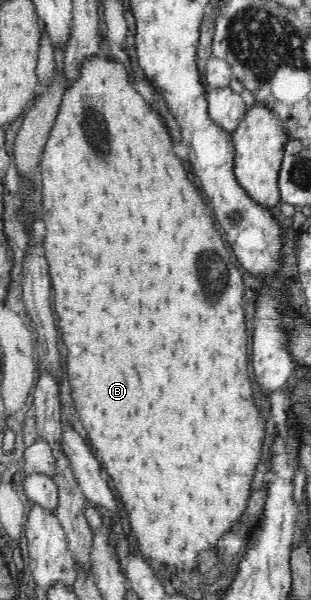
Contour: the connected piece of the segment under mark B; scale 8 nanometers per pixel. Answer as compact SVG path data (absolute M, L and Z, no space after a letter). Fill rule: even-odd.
M92 55L88 57L82 65L80 65L80 77L70 85L65 87L63 101L60 105L60 110L54 125L48 134L48 139L41 155L40 166L40 187L42 190L42 208L44 208L44 217L42 220L46 223L46 235L44 236L45 241L43 244L44 252L46 257L50 261L50 277L52 277L52 287L56 289L54 291L54 305L56 305L56 313L58 313L58 319L60 319L60 331L62 331L62 337L64 337L64 345L68 349L68 381L70 381L70 389L72 389L72 399L76 403L76 411L80 415L80 421L84 425L84 429L88 431L88 439L94 447L94 453L96 453L96 459L104 465L106 473L112 477L112 483L118 491L118 497L120 501L124 503L124 509L128 513L128 519L130 519L131 532L138 537L135 541L138 541L138 547L144 555L144 559L154 559L156 563L160 565L166 565L166 567L176 567L176 569L182 569L182 571L198 571L198 553L204 553L204 551L214 551L218 549L218 541L222 539L222 536L226 531L230 532L232 527L236 525L238 520L242 517L242 513L246 513L246 505L250 501L250 491L252 491L252 479L254 479L254 471L256 467L262 462L262 453L264 453L264 437L266 437L266 421L262 419L260 411L258 411L258 405L256 405L256 397L254 397L254 389L252 389L252 379L248 375L248 365L250 365L250 355L248 355L248 335L246 335L246 317L244 317L244 309L242 309L242 303L244 303L244 281L242 280L242 274L236 267L236 259L232 257L230 259L230 251L226 249L222 237L218 235L218 231L214 229L214 219L212 219L212 211L206 207L206 203L202 201L202 197L198 195L198 189L188 181L186 177L186 171L180 167L182 161L176 157L176 155L168 155L172 153L172 143L170 143L170 135L162 129L160 125L161 121L158 116L146 106L145 100L142 95L138 94L134 89L134 86L130 84L128 80L128 71L124 68L124 65L110 59L105 55L100 57L98 55ZM188 543L190 547L182 551L180 545Z

